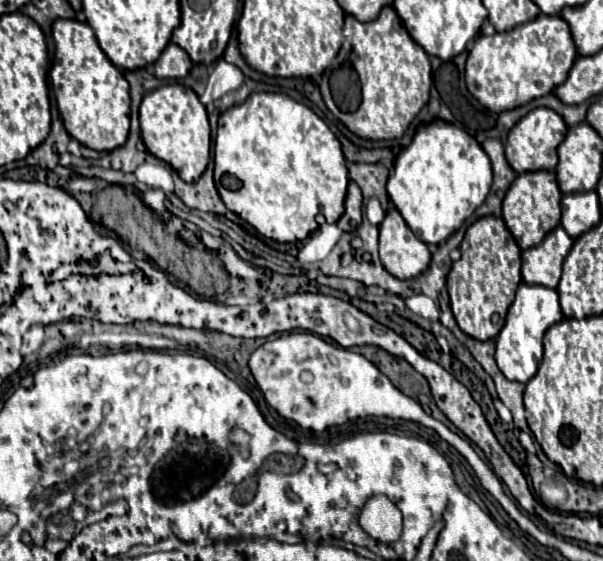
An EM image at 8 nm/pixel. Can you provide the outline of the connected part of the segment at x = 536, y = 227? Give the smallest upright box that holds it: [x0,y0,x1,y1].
[503,170,561,250]

